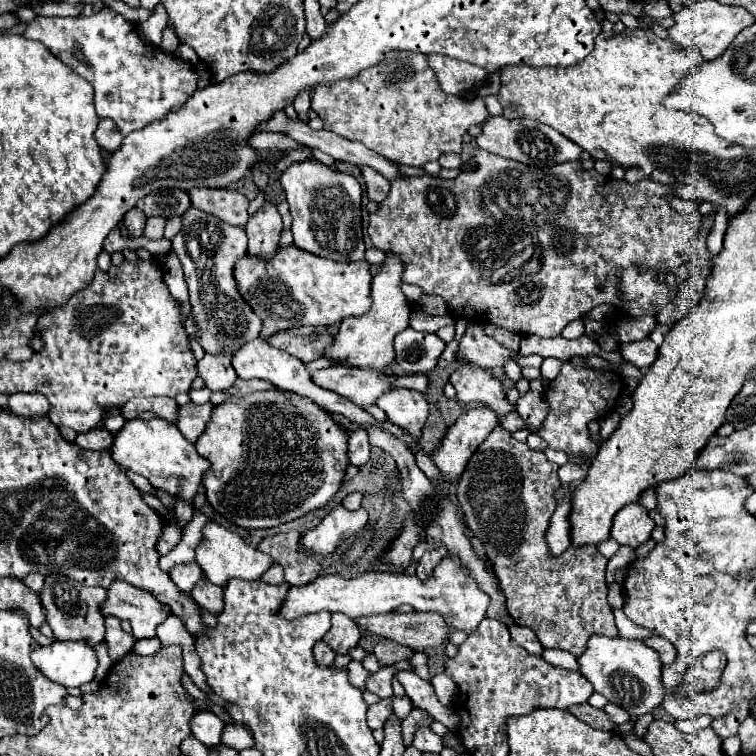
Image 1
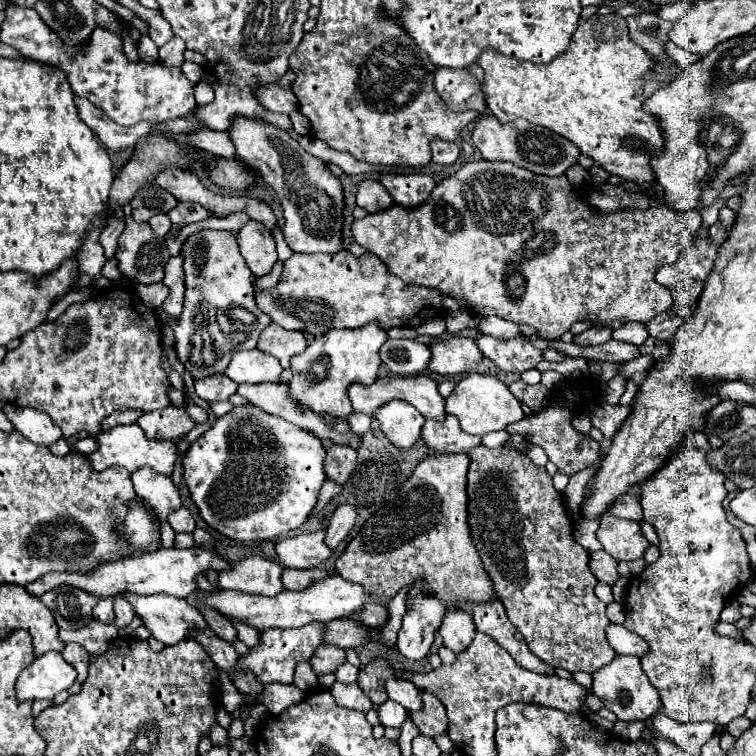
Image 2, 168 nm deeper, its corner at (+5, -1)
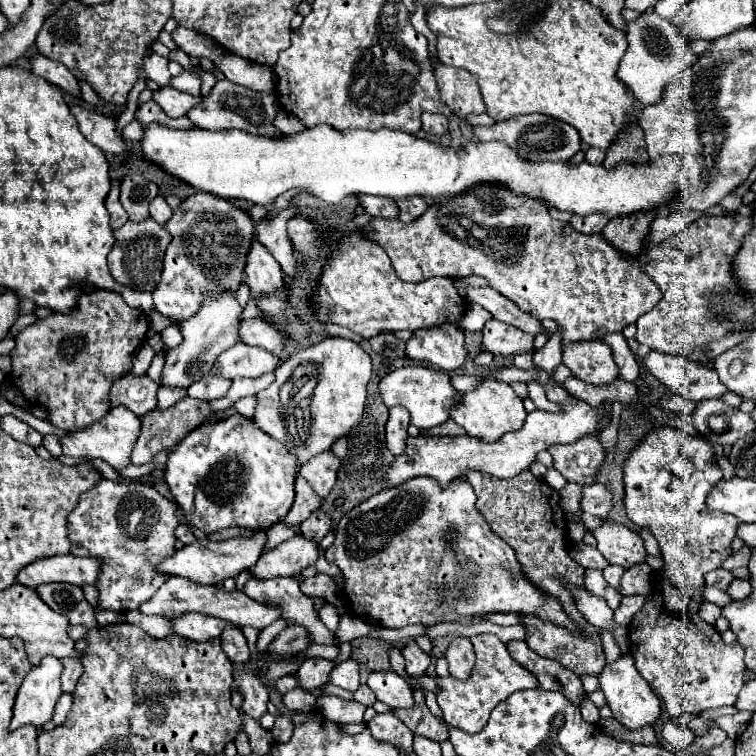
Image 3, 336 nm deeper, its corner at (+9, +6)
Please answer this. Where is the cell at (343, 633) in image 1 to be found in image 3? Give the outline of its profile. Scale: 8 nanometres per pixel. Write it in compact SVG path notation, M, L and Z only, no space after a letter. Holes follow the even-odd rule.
M307 659L299 667L299 687L313 691L329 681L329 671L333 667L331 659Z

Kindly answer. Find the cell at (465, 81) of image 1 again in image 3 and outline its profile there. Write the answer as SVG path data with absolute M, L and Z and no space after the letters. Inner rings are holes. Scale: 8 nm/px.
M435 63L433 73L441 101L449 105L457 117L465 117L469 113L485 113L485 103L481 91L477 89L477 77L473 77L473 73L441 63Z

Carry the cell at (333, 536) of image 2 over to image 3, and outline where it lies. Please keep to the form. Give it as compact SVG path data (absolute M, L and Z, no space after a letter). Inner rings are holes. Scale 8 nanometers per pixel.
M313 513L307 521L301 523L299 529L301 529L309 539L313 539L313 541L319 543L319 541L327 535L329 525L331 525L331 521L329 521L327 515L317 515L317 513Z

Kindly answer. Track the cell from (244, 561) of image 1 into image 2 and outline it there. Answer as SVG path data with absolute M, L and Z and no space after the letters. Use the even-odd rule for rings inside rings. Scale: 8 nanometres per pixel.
M249 556L237 562L237 568L233 568L233 572L221 572L219 586L245 594L277 596L285 590L281 582L281 572L283 568L273 560L265 556Z

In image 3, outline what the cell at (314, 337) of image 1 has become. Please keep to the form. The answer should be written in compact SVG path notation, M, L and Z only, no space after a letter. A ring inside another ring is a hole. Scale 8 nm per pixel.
M245 319L241 323L241 341L247 345L257 345L267 351L283 349L285 335L277 329L277 325L271 325L271 321L265 319Z

